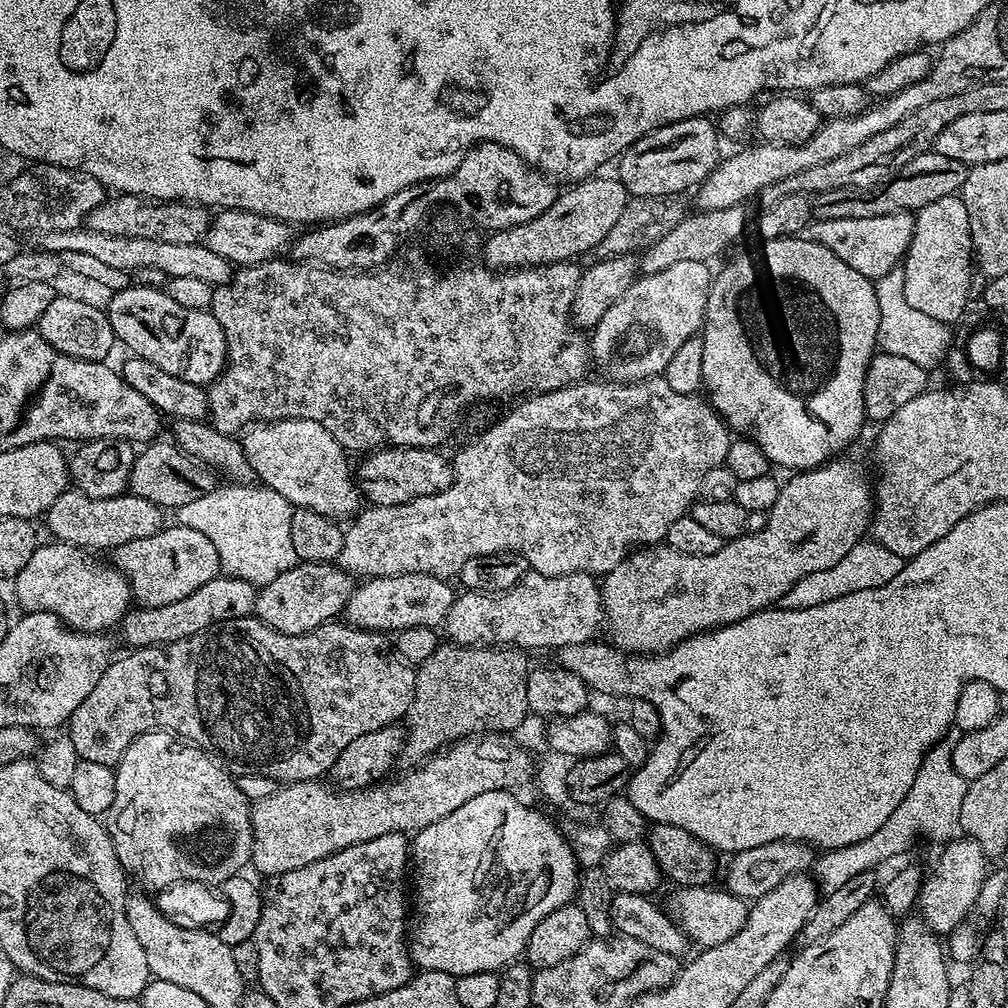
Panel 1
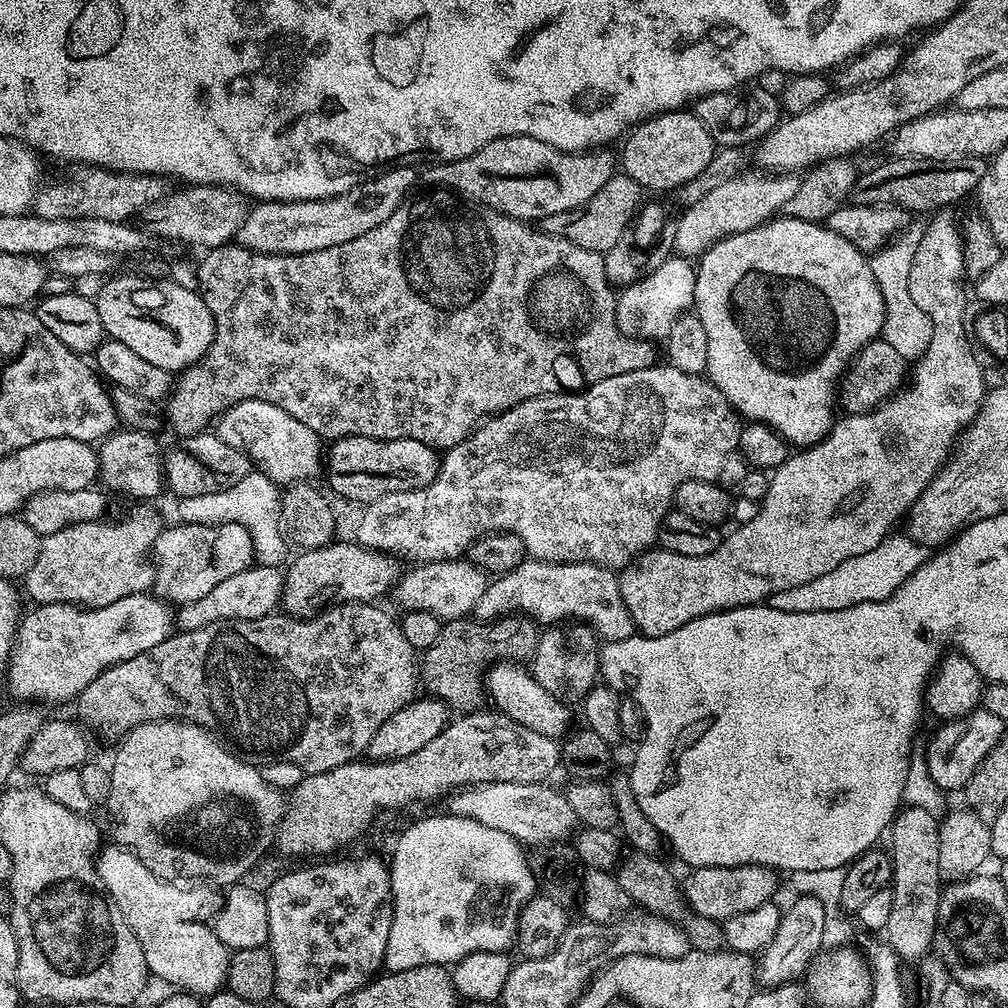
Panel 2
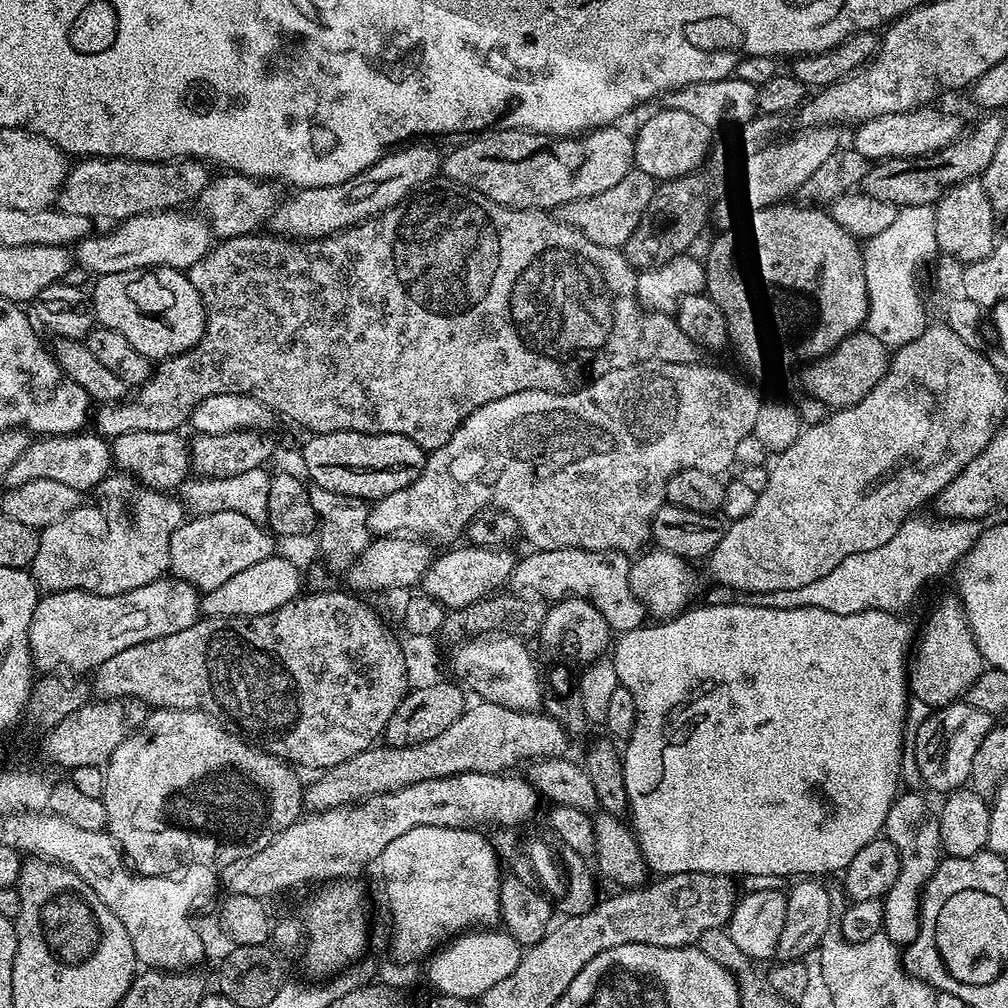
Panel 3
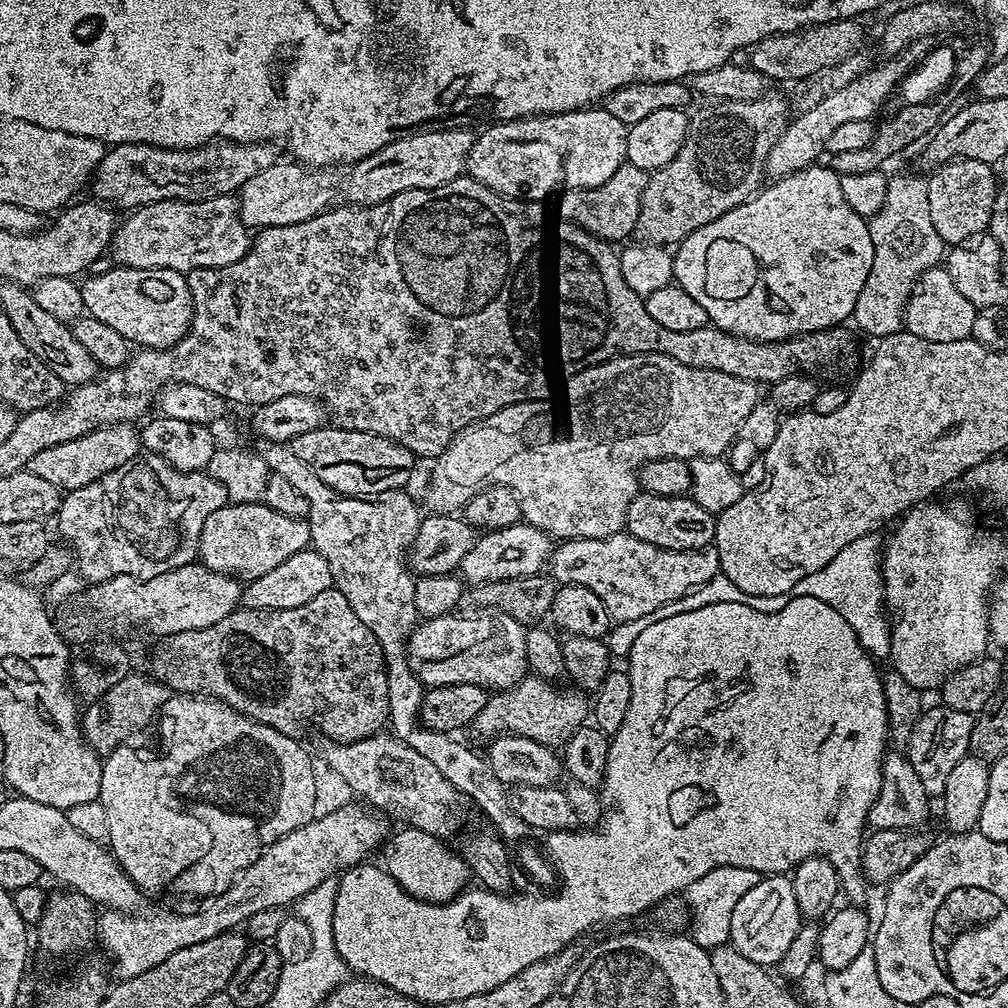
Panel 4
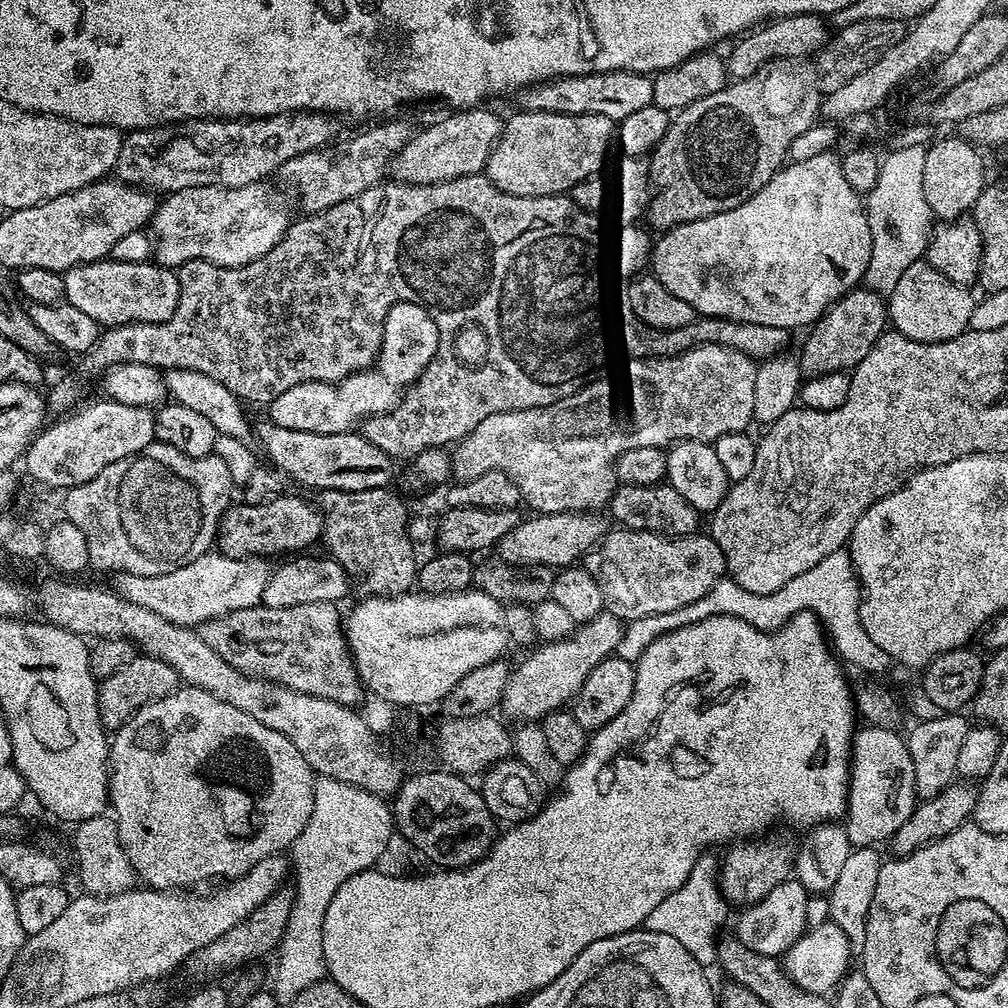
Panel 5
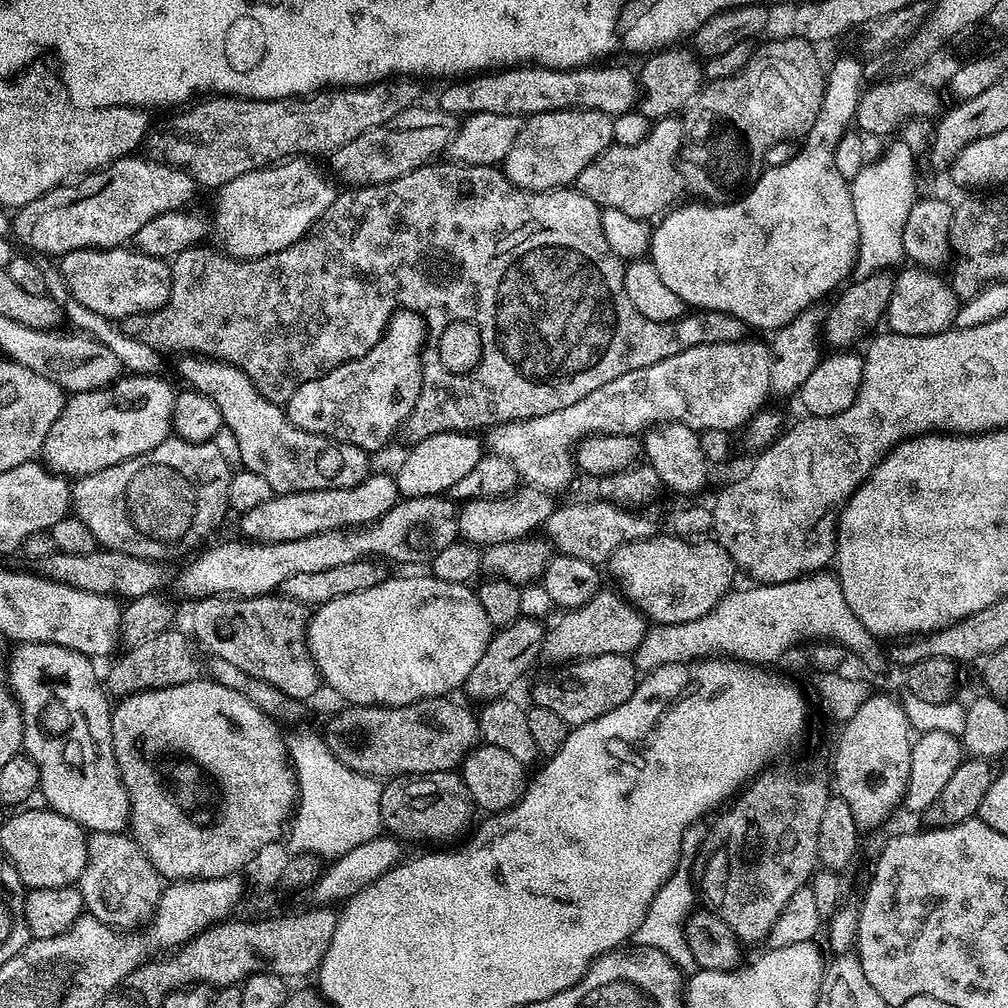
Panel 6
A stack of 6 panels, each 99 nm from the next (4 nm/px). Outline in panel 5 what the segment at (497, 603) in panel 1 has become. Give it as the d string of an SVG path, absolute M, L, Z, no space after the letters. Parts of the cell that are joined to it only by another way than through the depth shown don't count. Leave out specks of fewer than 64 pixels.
M609 531L599 545L586 557L589 574L596 579L604 595L607 611L622 622L646 618L650 614L670 614L670 610L682 610L705 596L718 581L725 579L724 549L719 539L693 534L690 536L659 536L657 532Z

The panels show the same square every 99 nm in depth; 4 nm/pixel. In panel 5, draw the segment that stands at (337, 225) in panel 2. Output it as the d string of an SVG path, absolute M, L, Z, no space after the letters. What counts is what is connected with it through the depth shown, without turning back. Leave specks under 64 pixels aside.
M488 106L465 108L453 111L451 114L453 116L444 116L437 124L432 124L429 128L422 129L421 132L419 129L412 135L410 142L406 142L406 146L402 146L402 150L398 150L398 154L392 159L390 169L390 176L393 181L401 184L437 184L463 176L478 176L487 169L492 147L495 146L500 137L501 117L496 117L488 109Z

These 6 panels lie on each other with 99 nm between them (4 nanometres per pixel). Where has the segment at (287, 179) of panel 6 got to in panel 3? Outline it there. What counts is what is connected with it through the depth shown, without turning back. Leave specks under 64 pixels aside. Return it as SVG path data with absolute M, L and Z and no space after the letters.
M161 210L159 212L147 212L146 214L138 214L134 218L129 220L119 221L115 225L116 228L113 232L100 232L97 231L91 236L87 236L85 240L79 240L76 245L74 245L74 260L79 267L85 268L88 273L93 277L105 276L106 274L122 274L123 272L139 272L145 268L178 268L181 270L187 270L194 266L194 262L203 260L207 252L211 252L214 247L214 233L208 226L207 219L203 215L195 214L196 216L191 216L190 213L184 212L188 210Z

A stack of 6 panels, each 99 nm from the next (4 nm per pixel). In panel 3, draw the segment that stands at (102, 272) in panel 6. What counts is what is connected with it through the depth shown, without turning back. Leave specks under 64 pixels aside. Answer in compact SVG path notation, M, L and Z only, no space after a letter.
M145 268L139 272L106 274L95 277L90 288L92 311L97 321L110 330L126 337L126 342L138 350L138 354L147 356L153 362L168 359L188 352L200 341L204 333L204 303L195 283L178 268Z

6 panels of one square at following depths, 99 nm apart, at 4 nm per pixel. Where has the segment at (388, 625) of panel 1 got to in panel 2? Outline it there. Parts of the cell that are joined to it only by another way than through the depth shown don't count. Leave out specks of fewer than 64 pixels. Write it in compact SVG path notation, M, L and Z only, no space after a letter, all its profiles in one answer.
M467 558L416 564L403 573L394 585L396 600L404 612L429 612L441 622L467 617L475 609L482 590L490 583L489 577L478 570Z

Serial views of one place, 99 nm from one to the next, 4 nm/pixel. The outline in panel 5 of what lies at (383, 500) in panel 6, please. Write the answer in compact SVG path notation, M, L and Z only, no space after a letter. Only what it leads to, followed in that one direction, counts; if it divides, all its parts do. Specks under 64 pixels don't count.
M285 494L269 504L245 504L236 502L229 507L220 519L218 548L225 556L246 558L247 556L287 557L300 554L312 543L321 539L324 530L324 518L315 503L307 504L300 496Z

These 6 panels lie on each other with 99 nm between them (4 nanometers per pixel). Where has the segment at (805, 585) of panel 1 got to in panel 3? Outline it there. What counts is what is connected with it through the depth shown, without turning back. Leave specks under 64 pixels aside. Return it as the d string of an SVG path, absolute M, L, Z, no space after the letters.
M920 514L913 515L902 522L898 534L894 534L890 542L878 546L878 550L850 554L850 558L842 558L830 574L822 574L822 578L807 586L798 586L798 590L755 593L755 603L762 608L821 608L834 614L854 614L871 608L899 613L935 572L951 569L964 553L971 550L982 531L975 520L944 518L939 522L941 524L935 524L932 520L923 520Z

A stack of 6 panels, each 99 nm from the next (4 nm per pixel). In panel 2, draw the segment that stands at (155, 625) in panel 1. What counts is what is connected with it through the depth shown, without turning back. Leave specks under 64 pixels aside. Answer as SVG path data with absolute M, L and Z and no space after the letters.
M256 564L218 582L218 586L198 598L198 602L179 605L174 612L175 627L179 631L189 632L202 626L210 626L219 620L253 620L273 615L277 611L283 588L284 577L279 567Z

